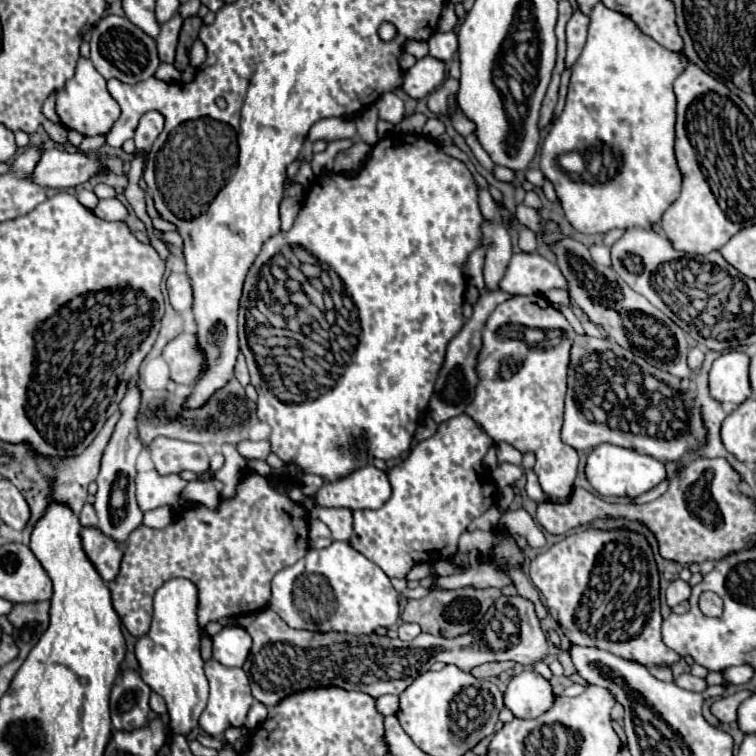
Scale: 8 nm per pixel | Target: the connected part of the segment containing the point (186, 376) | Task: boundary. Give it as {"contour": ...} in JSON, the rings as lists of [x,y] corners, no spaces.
{"contour":[[[180,334],[164,348],[164,360],[170,366],[170,376],[178,384],[196,384],[204,372],[206,356],[198,348],[196,334]]]}

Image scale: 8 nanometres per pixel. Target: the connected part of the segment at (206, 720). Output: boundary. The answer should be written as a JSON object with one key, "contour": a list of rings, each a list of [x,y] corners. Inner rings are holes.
{"contour":[[[208,660],[204,666],[204,672],[210,682],[210,696],[208,696],[206,710],[200,716],[200,728],[210,736],[222,736],[224,730],[230,726],[234,726],[234,728],[244,726],[246,714],[248,714],[250,706],[254,704],[254,696],[250,694],[250,682],[248,682],[248,676],[244,674],[244,670],[226,668],[226,666],[218,664],[216,660]]]}

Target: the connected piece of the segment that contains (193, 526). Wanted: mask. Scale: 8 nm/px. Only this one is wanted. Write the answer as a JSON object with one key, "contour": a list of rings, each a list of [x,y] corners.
{"contour":[[[244,468],[234,496],[222,498],[216,510],[204,504],[190,504],[180,508],[176,518],[162,530],[138,526],[124,544],[118,576],[108,582],[114,610],[126,630],[136,638],[148,634],[154,592],[178,576],[190,580],[198,590],[196,614],[202,636],[208,622],[266,610],[272,576],[310,550],[308,510],[288,496],[296,482],[284,478],[280,484],[284,490],[276,490],[270,478]]]}

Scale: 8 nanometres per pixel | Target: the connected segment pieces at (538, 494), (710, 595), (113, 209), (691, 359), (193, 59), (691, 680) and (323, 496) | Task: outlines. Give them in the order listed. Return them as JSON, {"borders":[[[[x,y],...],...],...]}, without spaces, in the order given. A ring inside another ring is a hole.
{"borders":[[[[532,469],[526,472],[526,494],[528,498],[532,499],[534,502],[540,504],[541,502],[566,502],[568,498],[552,498],[548,494],[544,494],[540,484],[538,484],[538,478]]],[[[704,592],[700,596],[700,610],[706,616],[720,616],[722,614],[722,600],[714,592]]],[[[108,198],[108,200],[100,200],[98,206],[94,208],[96,216],[102,216],[104,220],[126,220],[128,218],[128,208],[126,204],[122,204],[118,198]]],[[[692,348],[690,350],[690,354],[688,354],[688,366],[694,370],[694,374],[698,374],[700,372],[700,366],[702,366],[702,360],[704,360],[704,352],[702,352],[702,348]]],[[[197,39],[190,50],[190,65],[198,68],[206,60],[206,49],[204,44]]],[[[682,672],[674,682],[676,682],[680,688],[690,690],[690,692],[702,692],[702,690],[706,688],[705,679],[692,676],[690,672]]],[[[376,466],[356,468],[348,476],[324,482],[316,494],[318,506],[322,508],[350,508],[350,510],[364,510],[364,508],[380,508],[390,498],[390,482],[386,472],[378,470]]]]}

